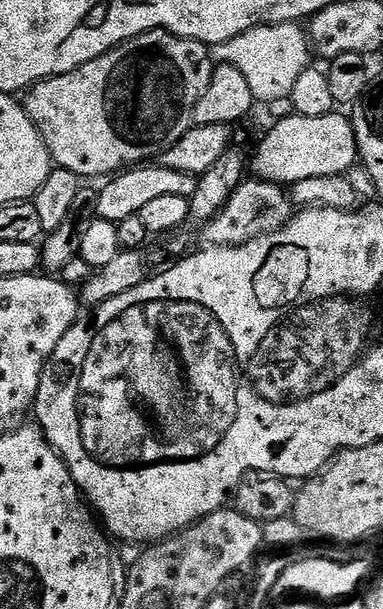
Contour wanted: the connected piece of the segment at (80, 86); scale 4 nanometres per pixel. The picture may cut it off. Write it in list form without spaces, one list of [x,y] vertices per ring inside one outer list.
[[[148,31],[144,35],[127,39],[124,43],[120,43],[114,49],[107,51],[106,54],[99,55],[96,59],[90,60],[89,63],[83,63],[81,67],[76,67],[72,71],[35,83],[33,87],[28,88],[23,96],[22,106],[27,111],[30,121],[38,129],[38,133],[42,137],[42,141],[46,145],[46,149],[56,167],[70,169],[70,173],[81,177],[87,177],[87,175],[111,177],[125,169],[131,169],[137,165],[144,165],[149,161],[155,160],[163,155],[166,149],[170,149],[175,143],[182,141],[184,134],[194,126],[192,122],[194,105],[198,105],[202,93],[206,93],[206,85],[210,85],[213,66],[209,44],[202,41],[194,41],[193,39],[183,39],[177,35],[170,34],[169,31]]]

